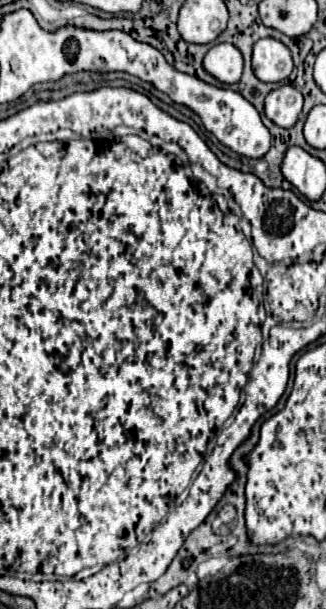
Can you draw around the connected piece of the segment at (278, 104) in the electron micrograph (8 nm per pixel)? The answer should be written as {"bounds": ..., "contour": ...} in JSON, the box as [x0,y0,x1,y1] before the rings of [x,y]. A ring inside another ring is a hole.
{"bounds":[265,85,303,129],"contour":[[[289,85],[277,87],[265,97],[265,115],[277,127],[283,129],[289,129],[297,123],[301,107],[303,107],[303,95]]]}

